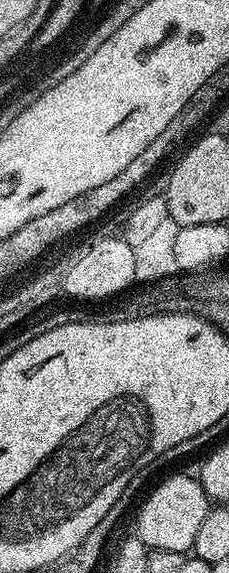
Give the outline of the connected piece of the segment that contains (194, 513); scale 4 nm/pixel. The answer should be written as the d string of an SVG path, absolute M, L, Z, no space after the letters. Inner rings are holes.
M172 474L165 482L158 482L151 487L153 490L149 492L148 499L140 506L135 533L144 541L145 546L153 550L184 554L191 551L194 536L198 533L202 520L206 520L210 499L193 475L191 478L188 474Z

